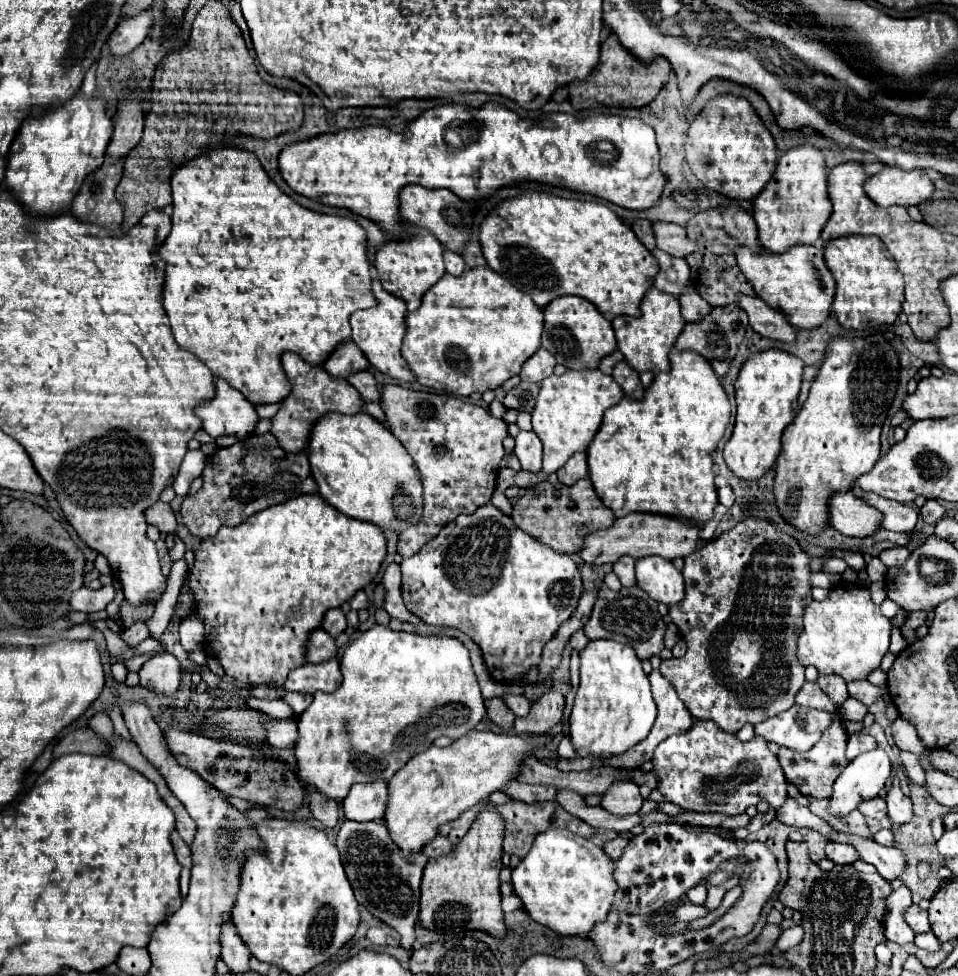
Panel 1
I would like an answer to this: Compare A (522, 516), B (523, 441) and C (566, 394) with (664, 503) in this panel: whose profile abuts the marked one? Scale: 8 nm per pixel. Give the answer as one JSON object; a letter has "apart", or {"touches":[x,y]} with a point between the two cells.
{"A":{"touches":[600,498]},"B":"apart","C":{"touches":[602,420]}}

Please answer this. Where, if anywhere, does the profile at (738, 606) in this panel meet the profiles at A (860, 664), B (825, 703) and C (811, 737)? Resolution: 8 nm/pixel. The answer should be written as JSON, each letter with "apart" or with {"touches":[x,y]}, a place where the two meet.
{"A":{"touches":[797,639]},"B":{"touches":[797,691]},"C":{"touches":[775,714]}}

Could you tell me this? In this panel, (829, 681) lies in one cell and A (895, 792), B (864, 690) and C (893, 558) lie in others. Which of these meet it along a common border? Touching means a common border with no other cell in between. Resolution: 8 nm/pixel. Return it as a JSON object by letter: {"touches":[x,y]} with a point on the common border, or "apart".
{"A":"apart","B":{"touches":[847,689]},"C":"apart"}

